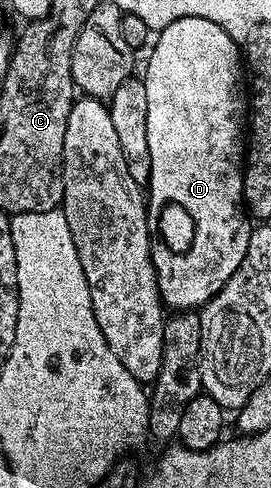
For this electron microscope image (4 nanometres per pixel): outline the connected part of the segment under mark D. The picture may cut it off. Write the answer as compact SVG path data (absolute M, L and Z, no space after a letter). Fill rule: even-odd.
M186 17L185 19L177 19L173 23L169 23L163 29L158 30L155 41L155 50L151 53L151 58L147 61L147 77L145 76L145 84L147 86L147 134L149 135L149 155L151 156L151 179L149 182L149 221L153 226L151 231L151 261L155 265L155 278L159 281L159 295L163 298L164 306L170 307L175 311L195 311L206 305L208 299L213 295L217 295L221 291L221 287L225 287L225 283L233 275L233 271L237 271L241 267L241 259L245 259L245 251L249 247L249 239L251 238L252 222L249 220L248 210L245 208L243 197L243 174L245 170L245 144L243 145L243 133L245 137L245 93L243 97L243 69L245 73L245 61L241 56L241 45L238 45L233 38L230 37L228 30L220 25L218 21L211 21L208 17Z

